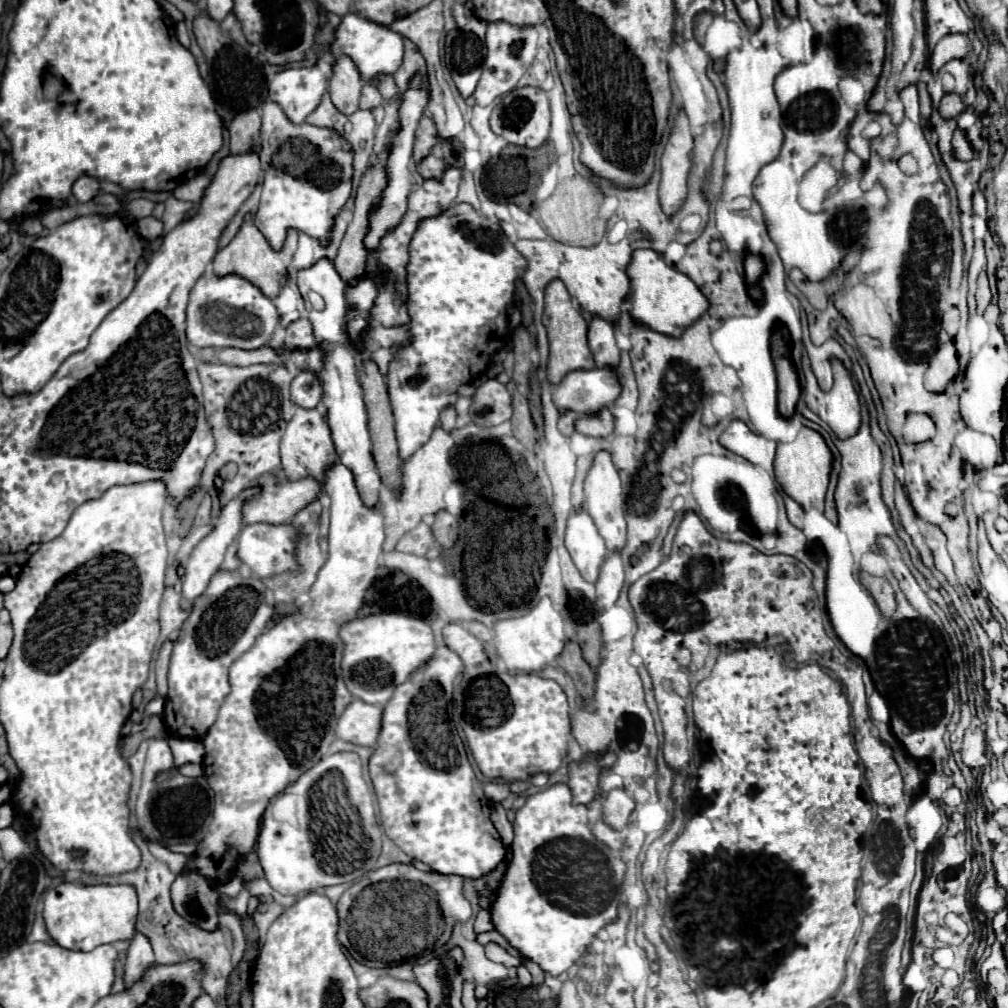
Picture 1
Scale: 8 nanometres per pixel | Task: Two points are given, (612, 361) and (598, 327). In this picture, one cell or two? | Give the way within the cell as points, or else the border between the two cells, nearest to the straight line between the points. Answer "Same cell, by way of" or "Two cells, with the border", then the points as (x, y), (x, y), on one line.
Same cell, by way of (612, 355)

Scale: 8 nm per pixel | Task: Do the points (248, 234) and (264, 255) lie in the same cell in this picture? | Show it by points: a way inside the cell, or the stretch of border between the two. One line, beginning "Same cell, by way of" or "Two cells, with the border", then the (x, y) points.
Same cell, by way of (254, 246)

